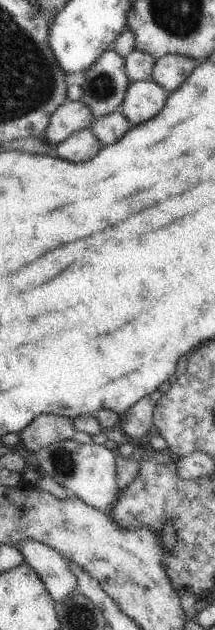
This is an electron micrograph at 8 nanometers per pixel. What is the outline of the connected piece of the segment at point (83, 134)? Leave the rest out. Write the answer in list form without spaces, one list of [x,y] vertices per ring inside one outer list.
[[[89,128],[74,132],[62,143],[56,145],[56,149],[59,158],[81,164],[81,162],[89,162],[91,158],[95,158],[95,154],[99,154],[101,142]]]

